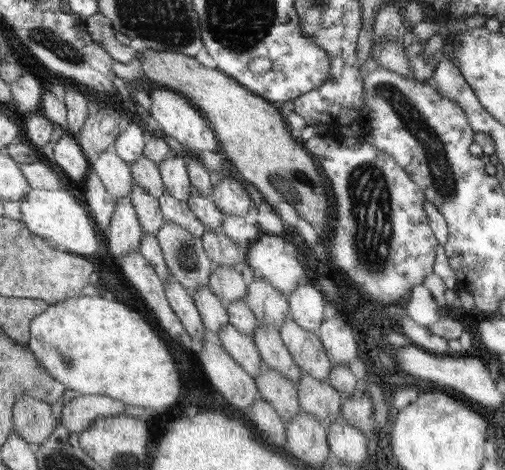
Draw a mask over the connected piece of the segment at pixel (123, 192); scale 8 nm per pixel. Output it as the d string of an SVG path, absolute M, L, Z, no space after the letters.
M114 148L102 152L98 160L93 161L92 168L106 187L106 192L115 197L115 200L129 196L132 192L133 178L130 164L124 162Z

